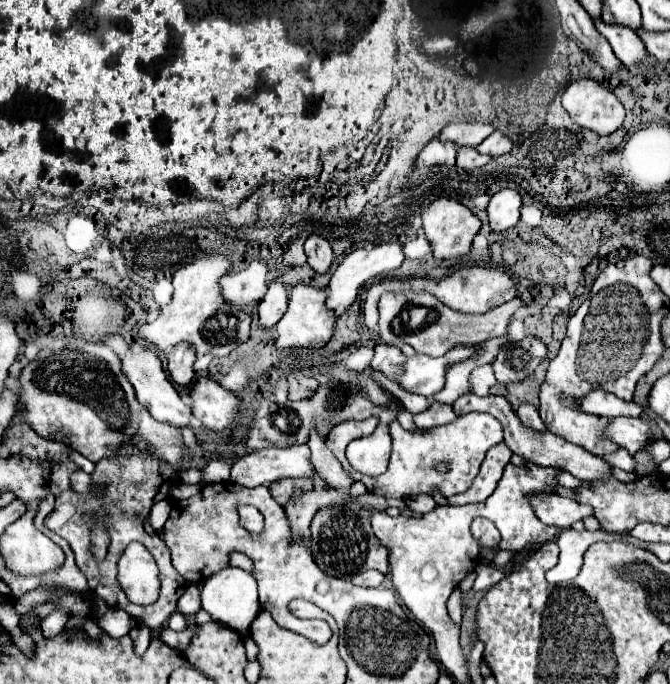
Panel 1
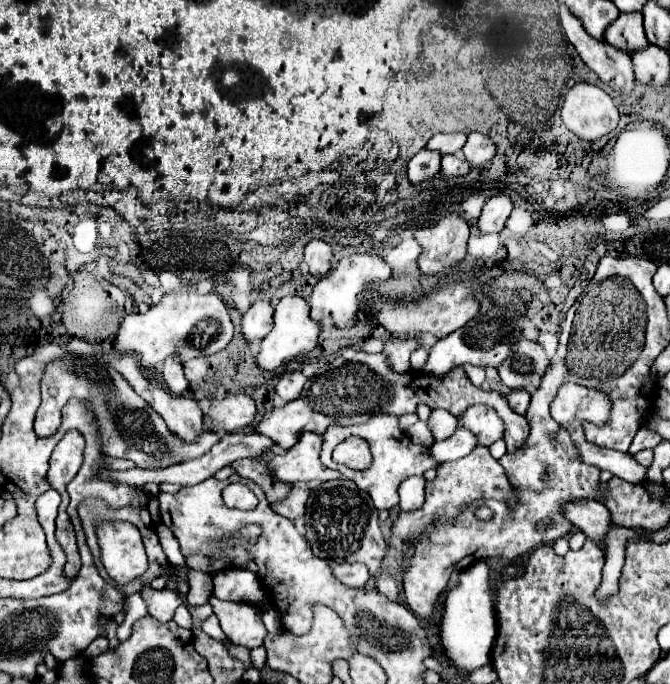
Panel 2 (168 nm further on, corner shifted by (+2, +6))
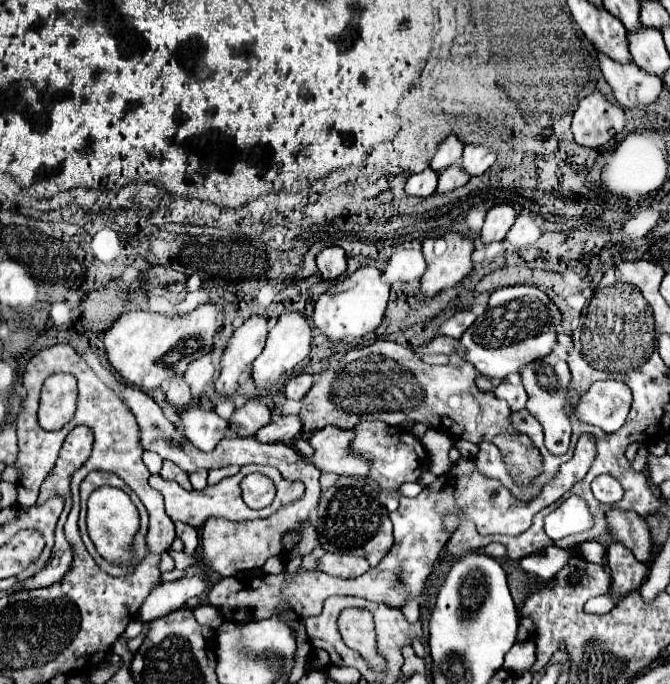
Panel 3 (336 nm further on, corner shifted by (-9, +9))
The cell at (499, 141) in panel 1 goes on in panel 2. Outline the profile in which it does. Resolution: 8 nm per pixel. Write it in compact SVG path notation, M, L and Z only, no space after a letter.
M472 132L472 134L468 134L468 140L466 140L462 152L464 152L466 162L476 168L476 166L486 164L490 158L494 158L496 146L494 146L494 142L488 136Z

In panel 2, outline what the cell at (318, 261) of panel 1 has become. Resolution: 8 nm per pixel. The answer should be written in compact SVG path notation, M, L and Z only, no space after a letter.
M310 240L304 248L304 260L308 264L308 270L312 276L322 278L330 272L330 260L332 260L332 250L326 242L322 240Z

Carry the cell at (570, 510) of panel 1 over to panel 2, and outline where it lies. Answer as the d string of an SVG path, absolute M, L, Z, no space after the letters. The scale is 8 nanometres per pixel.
M576 500L566 504L564 516L580 528L592 542L604 544L606 534L612 528L612 520L608 514L608 508L602 502L594 500Z

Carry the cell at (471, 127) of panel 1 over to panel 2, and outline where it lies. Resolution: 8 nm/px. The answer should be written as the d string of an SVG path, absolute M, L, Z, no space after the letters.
M454 132L454 134L436 134L430 138L430 142L426 144L428 150L436 150L442 156L444 154L454 154L456 150L460 150L466 142L466 134L464 132Z

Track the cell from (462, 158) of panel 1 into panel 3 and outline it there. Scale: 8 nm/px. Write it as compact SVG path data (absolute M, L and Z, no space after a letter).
M451 165L445 173L439 175L439 185L437 185L437 191L439 193L447 193L447 191L453 191L461 185L465 185L469 181L469 173L461 167L461 165Z

